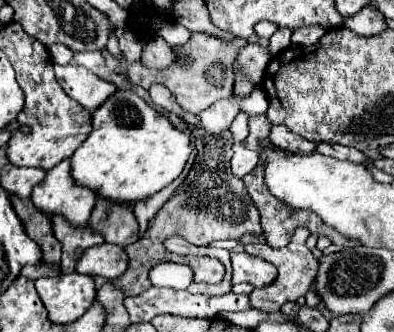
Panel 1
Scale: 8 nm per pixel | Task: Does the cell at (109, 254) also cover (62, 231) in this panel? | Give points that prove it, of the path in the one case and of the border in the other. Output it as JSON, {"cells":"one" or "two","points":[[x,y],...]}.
{"cells":"two","points":[[76,271],[76,264],[78,263],[78,260],[80,260],[80,258],[82,257],[82,254],[88,248],[103,244],[105,241]]}

